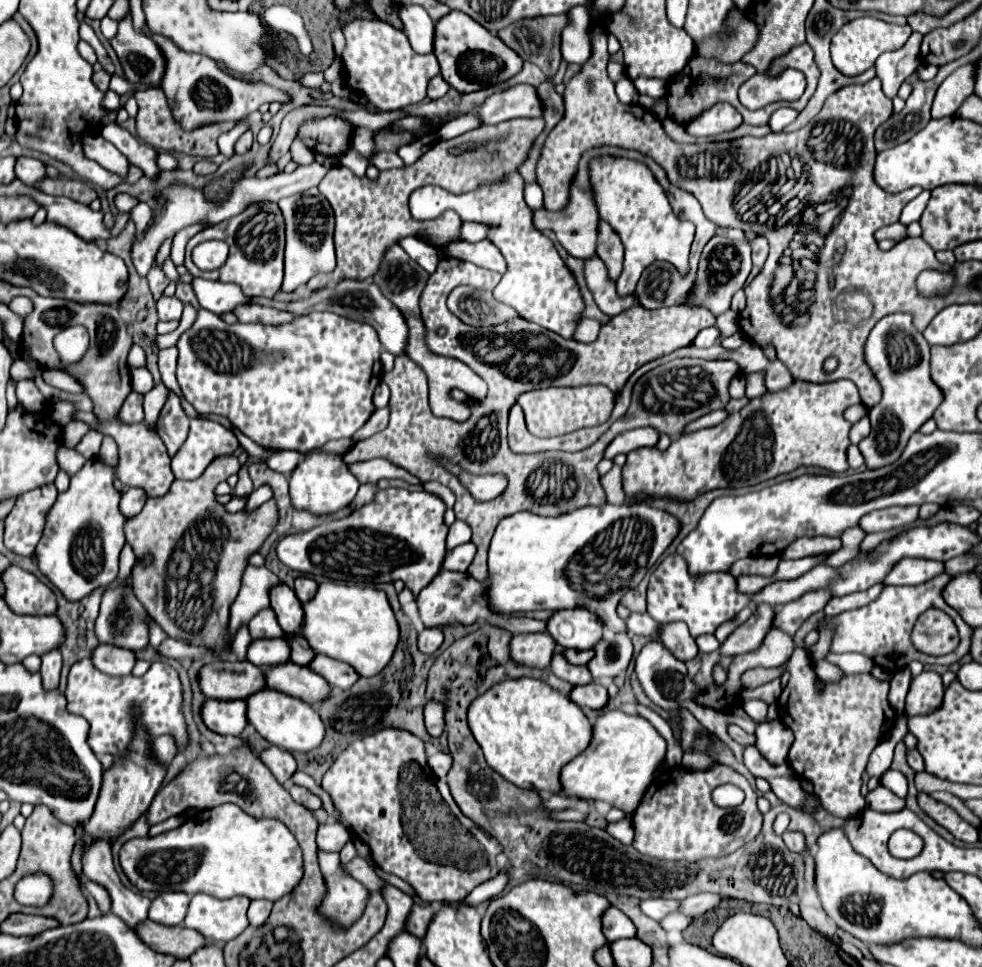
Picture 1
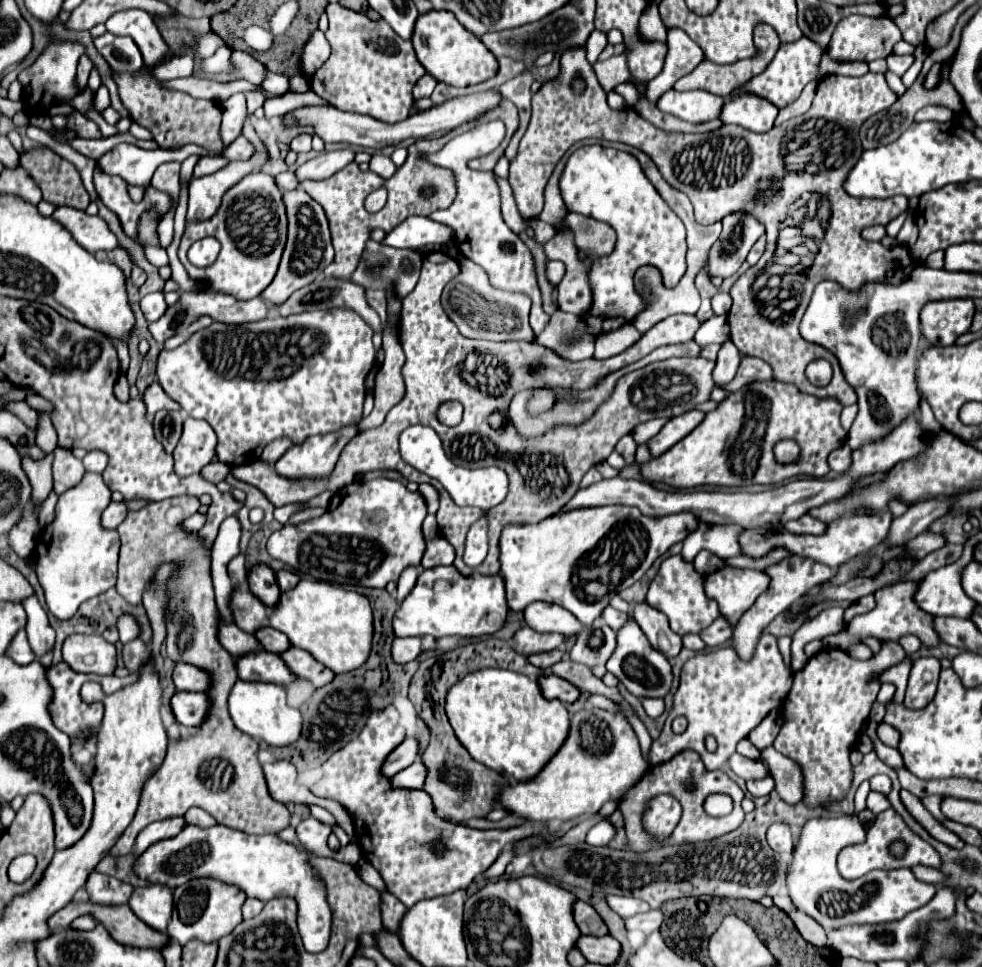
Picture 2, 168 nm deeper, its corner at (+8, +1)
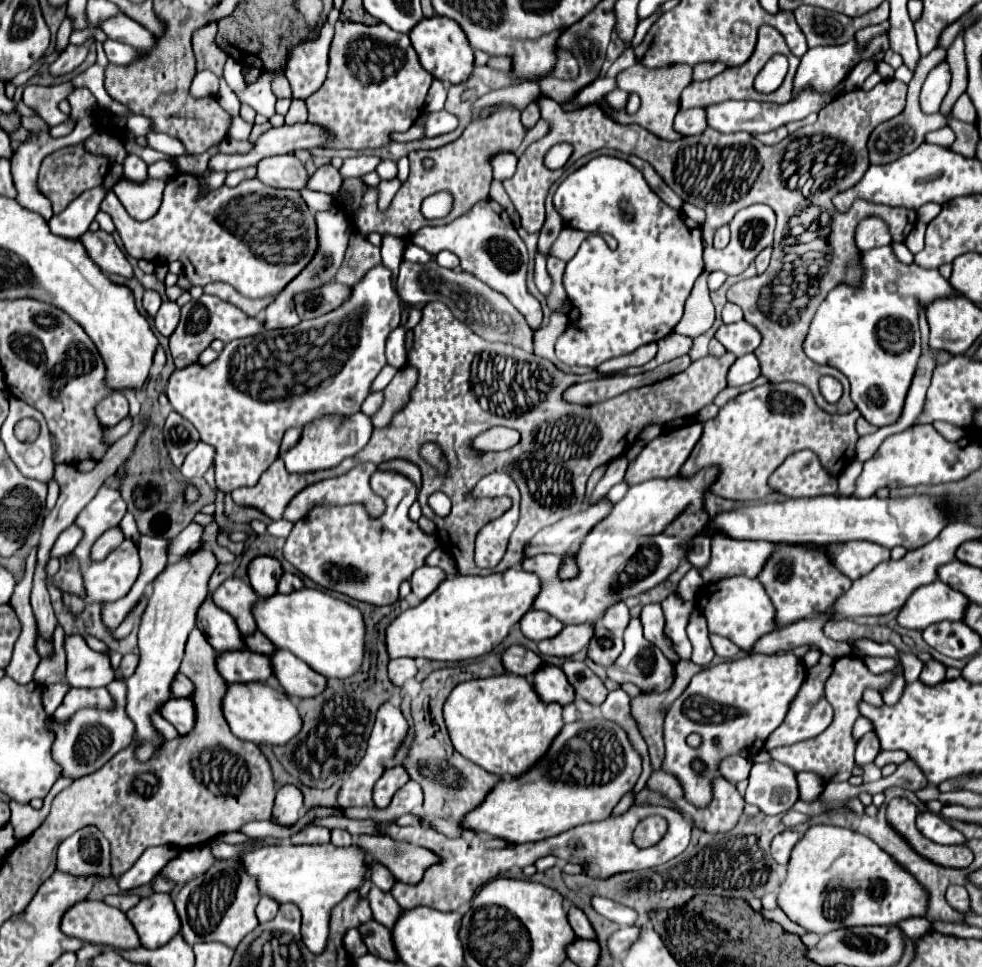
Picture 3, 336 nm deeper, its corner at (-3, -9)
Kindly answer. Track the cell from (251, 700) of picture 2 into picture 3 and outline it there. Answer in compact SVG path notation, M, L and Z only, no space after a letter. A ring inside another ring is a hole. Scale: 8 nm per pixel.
M263 682L227 684L227 692L223 696L223 716L225 716L231 732L237 738L249 740L249 742L285 744L301 728L297 708L291 704L287 694L269 684L263 684Z

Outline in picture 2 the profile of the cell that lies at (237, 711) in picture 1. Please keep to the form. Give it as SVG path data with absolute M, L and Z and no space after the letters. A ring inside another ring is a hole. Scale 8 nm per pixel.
M180 692L172 700L172 712L182 726L200 728L208 718L210 698L200 692Z

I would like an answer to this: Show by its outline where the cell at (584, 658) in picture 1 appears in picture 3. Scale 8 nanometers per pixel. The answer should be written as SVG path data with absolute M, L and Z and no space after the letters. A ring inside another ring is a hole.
M509 646L503 652L501 662L509 674L517 674L517 676L531 676L537 668L543 666L543 660L535 652L523 646Z

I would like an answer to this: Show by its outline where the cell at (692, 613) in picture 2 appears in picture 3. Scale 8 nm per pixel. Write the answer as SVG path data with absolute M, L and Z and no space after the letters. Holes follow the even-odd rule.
M673 594L661 602L663 614L665 614L665 638L671 642L673 652L679 656L679 660L689 660L691 656L691 642L685 634L687 626L687 616L691 614L691 608L695 604L683 604L683 600L675 598Z

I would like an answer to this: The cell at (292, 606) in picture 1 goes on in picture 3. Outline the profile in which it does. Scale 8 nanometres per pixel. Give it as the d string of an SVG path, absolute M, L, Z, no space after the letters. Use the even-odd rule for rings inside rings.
M257 556L255 560L251 560L247 572L249 572L253 590L261 598L267 598L277 592L277 584L283 574L283 568L281 568L279 560L273 556Z

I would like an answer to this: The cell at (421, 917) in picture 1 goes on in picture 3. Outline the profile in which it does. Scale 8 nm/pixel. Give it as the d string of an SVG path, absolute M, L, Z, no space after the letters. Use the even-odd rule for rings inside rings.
M371 886L371 890L369 890L369 906L371 906L373 918L379 924L385 924L387 928L393 928L395 920L399 918L401 908L399 908L399 904L395 902L395 898L389 892L383 892L383 890Z

